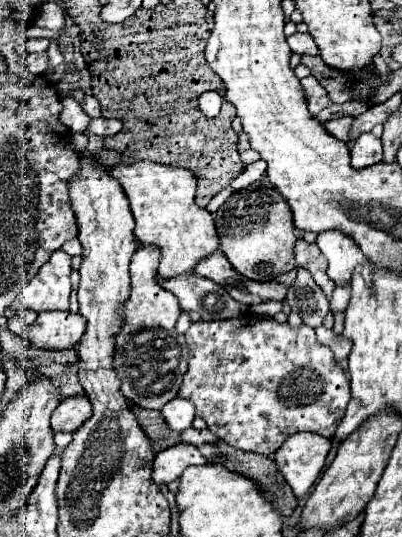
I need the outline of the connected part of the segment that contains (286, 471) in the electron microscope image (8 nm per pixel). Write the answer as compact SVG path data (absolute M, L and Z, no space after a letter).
M296 433L290 435L290 439L286 439L274 453L278 471L292 487L296 499L302 499L318 479L330 447L330 439L322 435Z

